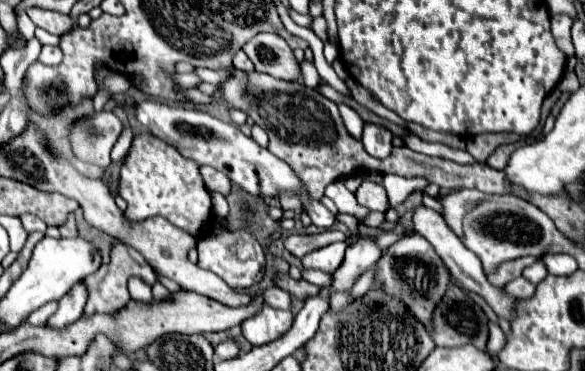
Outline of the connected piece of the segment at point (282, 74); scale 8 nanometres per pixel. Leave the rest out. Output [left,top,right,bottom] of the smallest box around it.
[243,34,301,82]

